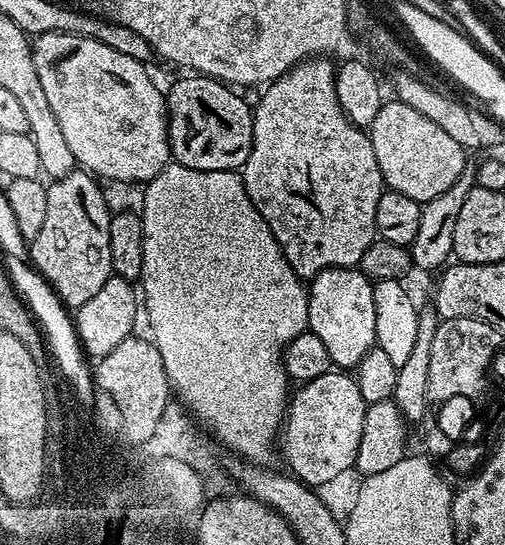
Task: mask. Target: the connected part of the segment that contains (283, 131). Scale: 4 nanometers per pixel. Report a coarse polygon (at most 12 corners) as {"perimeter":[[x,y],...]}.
{"perimeter":[[335,61],[265,85],[240,175],[303,281],[358,265],[382,171]]}

